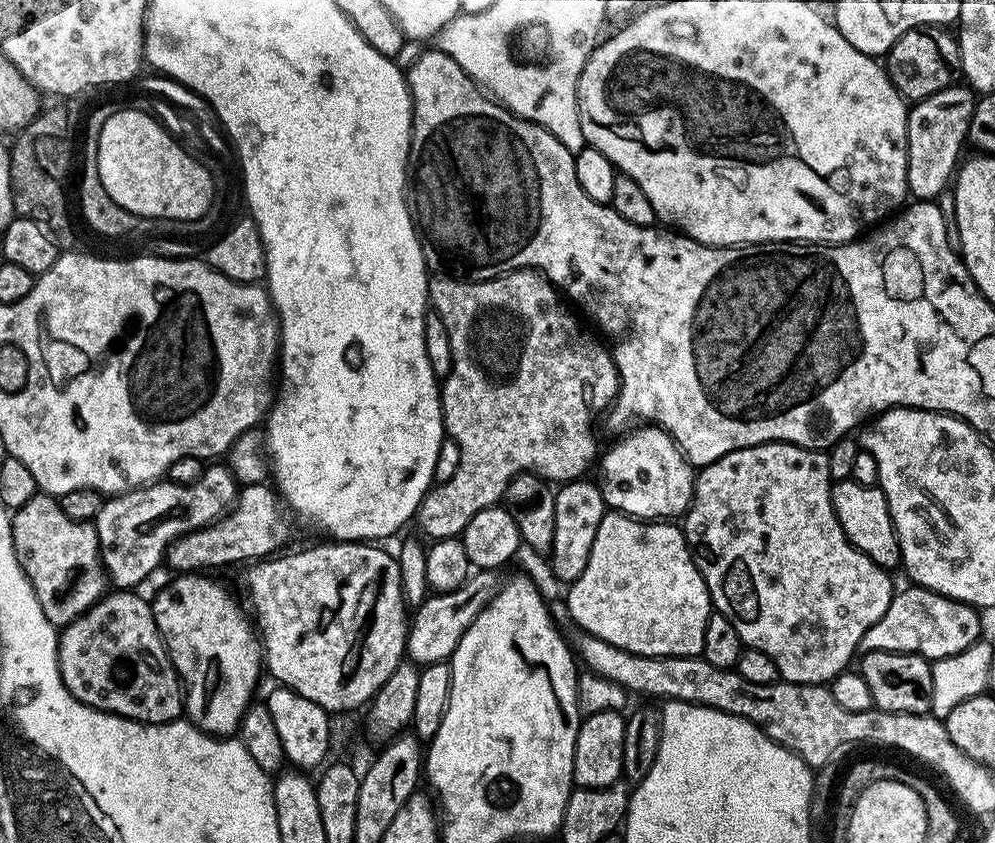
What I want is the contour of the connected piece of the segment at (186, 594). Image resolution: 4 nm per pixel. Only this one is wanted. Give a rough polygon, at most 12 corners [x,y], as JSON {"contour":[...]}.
{"contour":[[208,574],[151,597],[187,719],[239,729],[264,649]]}

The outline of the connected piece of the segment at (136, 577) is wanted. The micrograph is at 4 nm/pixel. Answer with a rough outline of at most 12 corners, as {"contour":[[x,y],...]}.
{"contour":[[232,469],[105,499],[96,533],[108,579],[132,590],[182,534],[236,503]]}

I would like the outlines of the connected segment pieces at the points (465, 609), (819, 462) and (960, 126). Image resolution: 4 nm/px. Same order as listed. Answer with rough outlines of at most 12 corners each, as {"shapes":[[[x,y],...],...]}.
{"shapes":[[[476,570],[425,596],[408,625],[417,666],[451,661],[502,580]],[[739,448],[682,531],[715,611],[827,685],[894,595],[828,456]],[[957,82],[908,109],[908,191],[953,183],[977,93]]]}

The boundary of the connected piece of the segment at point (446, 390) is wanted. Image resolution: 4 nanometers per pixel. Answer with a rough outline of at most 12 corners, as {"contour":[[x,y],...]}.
{"contour":[[536,270],[428,281],[459,537],[523,472],[578,480],[620,375]]}

